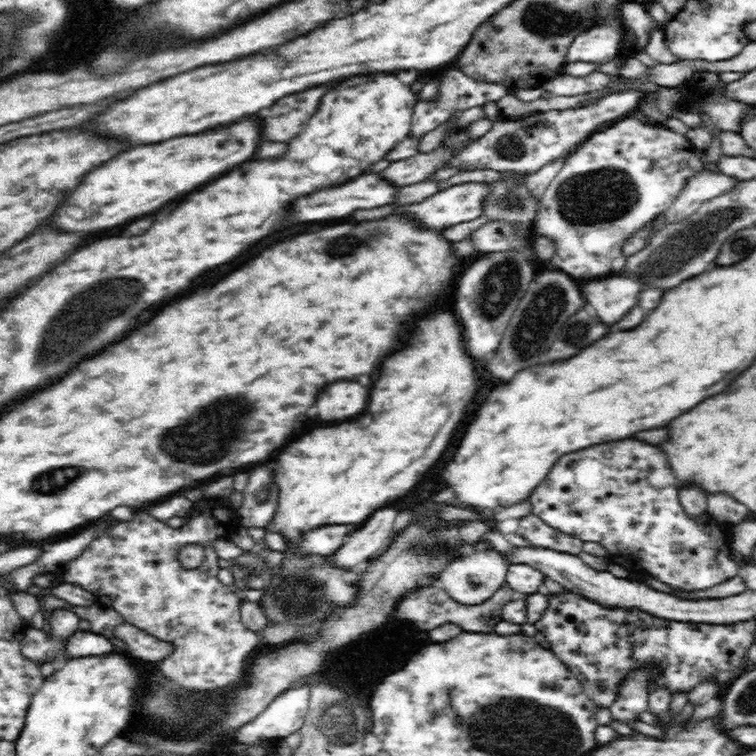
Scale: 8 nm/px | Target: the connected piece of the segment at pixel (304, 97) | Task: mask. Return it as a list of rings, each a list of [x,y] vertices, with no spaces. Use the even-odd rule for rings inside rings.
[[[324,86],[296,92],[292,96],[284,96],[276,104],[272,104],[270,108],[264,108],[264,136],[266,136],[266,140],[288,142],[296,134],[300,134],[304,130],[304,124],[310,120],[312,112],[316,110],[316,100],[320,100],[320,96],[324,96]]]

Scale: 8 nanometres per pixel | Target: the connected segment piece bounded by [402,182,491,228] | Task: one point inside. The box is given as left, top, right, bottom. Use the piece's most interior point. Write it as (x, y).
(462, 202)

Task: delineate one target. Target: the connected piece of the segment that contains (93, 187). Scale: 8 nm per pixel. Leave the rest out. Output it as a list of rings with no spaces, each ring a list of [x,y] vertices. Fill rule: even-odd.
[[[256,116],[246,118],[242,122],[232,122],[226,126],[216,126],[192,136],[172,138],[160,144],[138,146],[124,152],[124,156],[116,156],[112,164],[104,164],[104,168],[96,168],[92,176],[88,176],[88,184],[60,208],[52,220],[60,220],[64,228],[110,228],[124,224],[128,218],[142,216],[164,206],[168,200],[176,198],[176,194],[190,192],[202,184],[204,180],[212,180],[254,156],[260,142],[262,124]],[[74,208],[84,210],[82,218],[74,218]]]

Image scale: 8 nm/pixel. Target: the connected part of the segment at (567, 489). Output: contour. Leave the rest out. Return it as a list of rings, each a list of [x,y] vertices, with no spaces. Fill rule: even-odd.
[[[628,438],[628,440],[616,440],[616,442],[608,442],[608,444],[598,444],[598,446],[592,446],[592,448],[584,448],[584,452],[572,452],[568,456],[562,456],[556,462],[556,468],[552,468],[552,476],[548,476],[548,480],[544,480],[544,484],[540,484],[539,488],[540,490],[536,490],[536,494],[532,496],[530,504],[534,504],[532,513],[538,515],[545,523],[548,523],[551,527],[560,529],[562,532],[566,532],[566,534],[580,537],[584,542],[598,542],[598,544],[601,544],[607,550],[609,555],[614,554],[614,556],[620,556],[626,562],[631,560],[638,561],[638,564],[642,566],[642,573],[660,580],[660,582],[667,584],[672,589],[685,590],[687,592],[706,590],[726,582],[739,572],[738,564],[735,564],[730,557],[732,548],[727,524],[718,523],[708,513],[699,517],[697,520],[690,519],[686,515],[686,511],[682,509],[682,504],[679,501],[676,476],[670,470],[666,456],[658,448],[652,448],[650,444],[644,444],[644,442],[634,440],[634,438]]]

